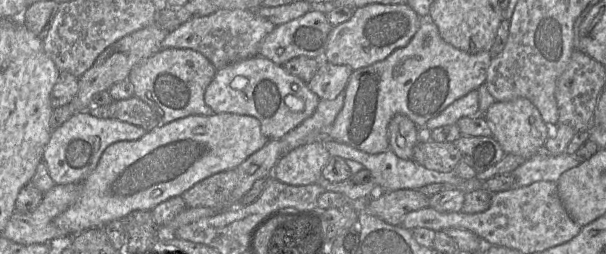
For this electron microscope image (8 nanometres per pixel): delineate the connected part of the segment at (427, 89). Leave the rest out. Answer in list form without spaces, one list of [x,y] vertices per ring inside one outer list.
[[[422,18],[420,28],[405,47],[382,61],[353,70],[343,107],[328,128],[328,138],[368,154],[385,152],[390,149],[388,125],[395,115],[403,114],[423,128],[454,101],[484,84],[491,60],[488,50],[469,54],[446,43],[436,24]]]

